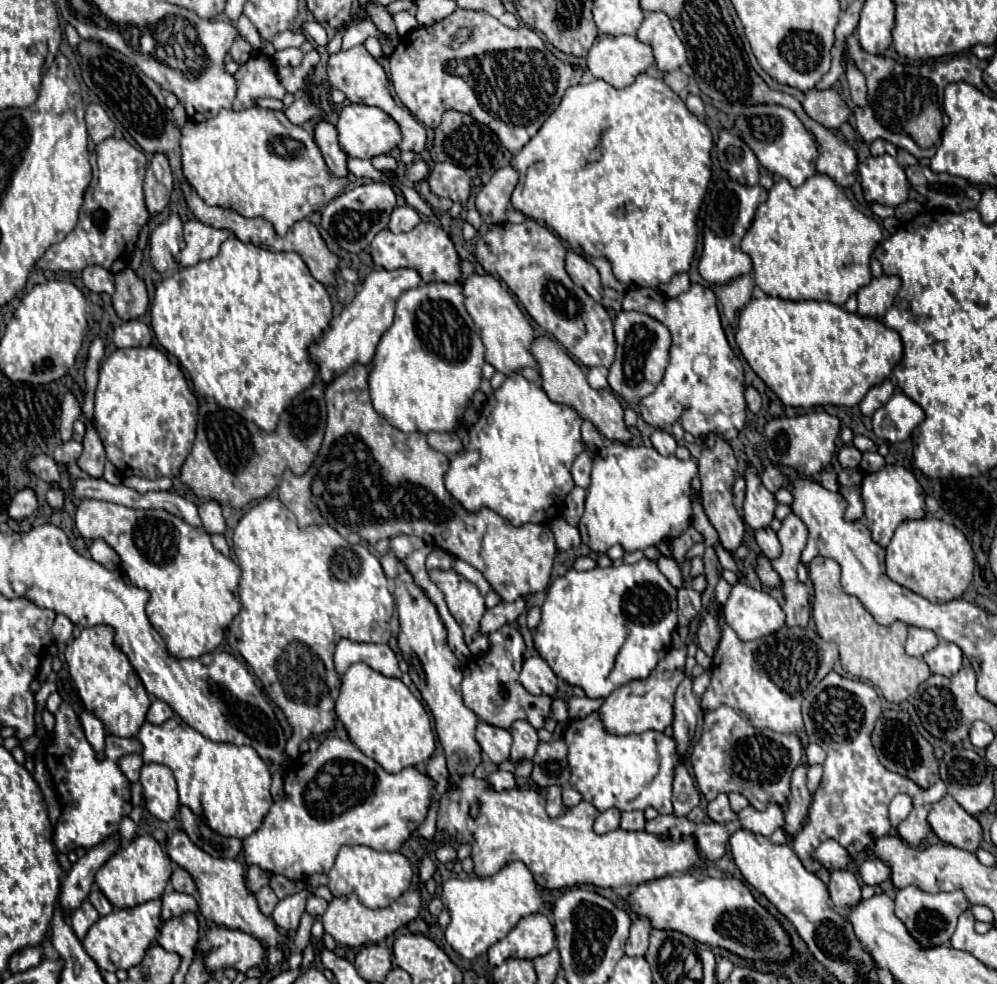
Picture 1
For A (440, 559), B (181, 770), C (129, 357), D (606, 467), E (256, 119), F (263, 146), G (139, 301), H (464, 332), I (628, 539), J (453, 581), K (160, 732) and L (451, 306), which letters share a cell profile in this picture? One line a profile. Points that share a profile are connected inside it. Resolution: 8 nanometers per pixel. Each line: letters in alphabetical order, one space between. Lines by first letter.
A
B K
C
D I
E F
G
H L
J

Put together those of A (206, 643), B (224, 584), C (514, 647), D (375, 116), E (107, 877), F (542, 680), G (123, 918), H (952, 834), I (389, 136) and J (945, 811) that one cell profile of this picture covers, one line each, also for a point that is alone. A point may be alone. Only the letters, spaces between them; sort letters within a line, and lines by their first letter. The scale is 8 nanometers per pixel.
A B
C
D I
E
F
G
H J

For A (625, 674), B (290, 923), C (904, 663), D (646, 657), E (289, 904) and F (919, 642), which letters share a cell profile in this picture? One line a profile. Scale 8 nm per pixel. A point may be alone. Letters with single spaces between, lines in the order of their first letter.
A D
B E
C
F

